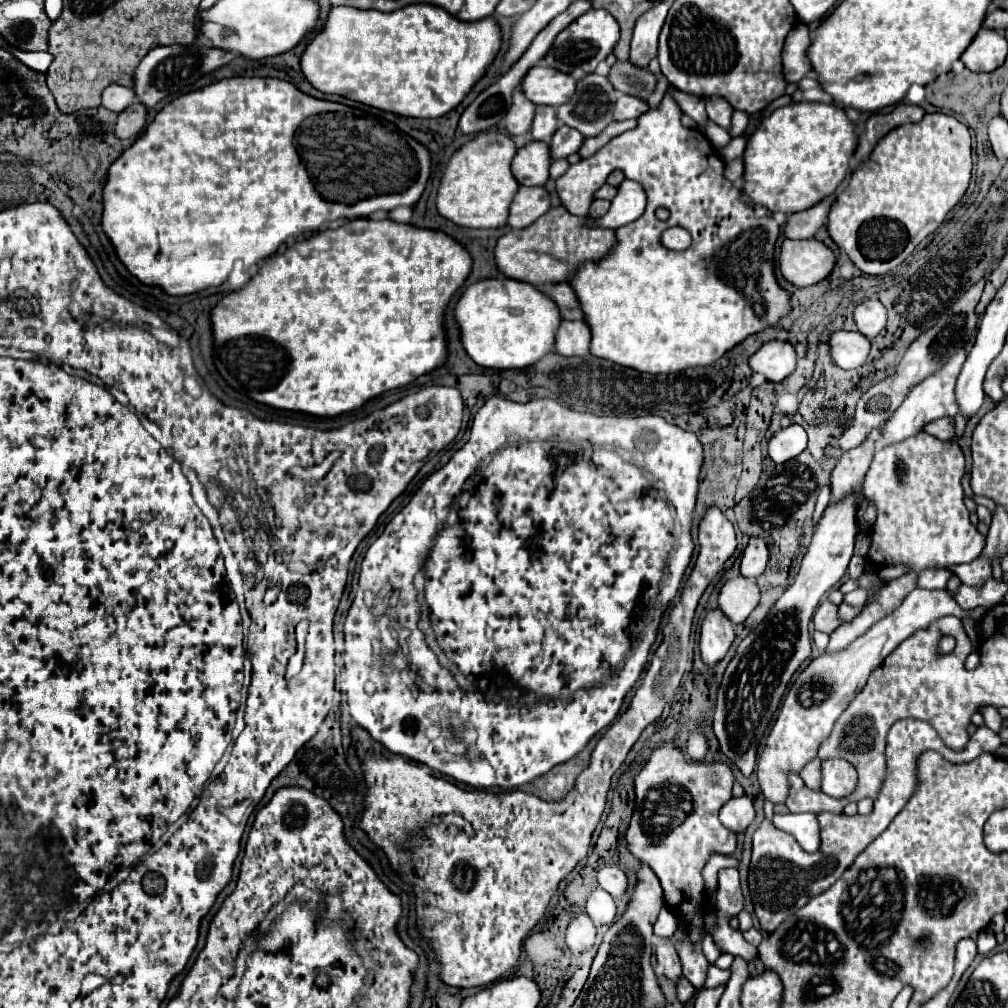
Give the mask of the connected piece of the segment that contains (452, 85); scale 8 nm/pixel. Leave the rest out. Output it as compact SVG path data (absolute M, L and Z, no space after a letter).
M411 4L389 14L339 6L329 10L321 32L307 44L301 70L323 94L347 96L397 116L439 118L467 96L499 46L501 32L495 18L461 22L429 4Z

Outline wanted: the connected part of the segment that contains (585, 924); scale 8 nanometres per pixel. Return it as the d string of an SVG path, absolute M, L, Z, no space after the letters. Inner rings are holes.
M577 914L569 924L565 932L565 942L573 952L589 950L595 942L595 926L587 914Z

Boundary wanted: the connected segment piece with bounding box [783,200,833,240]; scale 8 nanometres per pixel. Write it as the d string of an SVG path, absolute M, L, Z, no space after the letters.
M823 200L817 206L797 212L797 214L789 214L785 226L783 226L783 236L789 240L801 240L801 238L813 238L813 234L825 224L825 218L831 210L831 200Z

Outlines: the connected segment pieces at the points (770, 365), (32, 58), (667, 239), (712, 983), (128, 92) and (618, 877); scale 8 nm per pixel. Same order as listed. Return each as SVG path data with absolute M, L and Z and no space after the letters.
M771 340L763 344L751 358L749 358L749 368L753 372L763 374L769 382L781 382L785 380L797 364L795 348L789 342L781 340Z
M13 52L13 56L23 64L29 66L35 72L47 72L53 56L49 56L47 52Z
M667 228L661 234L661 244L669 250L685 250L691 246L691 234L683 228Z
M711 964L711 966L709 966L709 970L707 970L705 988L715 988L715 986L719 986L719 984L725 984L729 976L731 976L731 972L729 972L729 970L719 970L715 964Z
M113 84L113 86L107 86L107 88L105 88L101 106L105 106L107 110L113 110L113 112L121 112L121 110L125 110L133 100L135 100L133 88L123 88L123 86Z
M605 866L605 868L601 868L597 872L597 882L611 896L623 896L625 888L627 888L625 872L619 866Z

